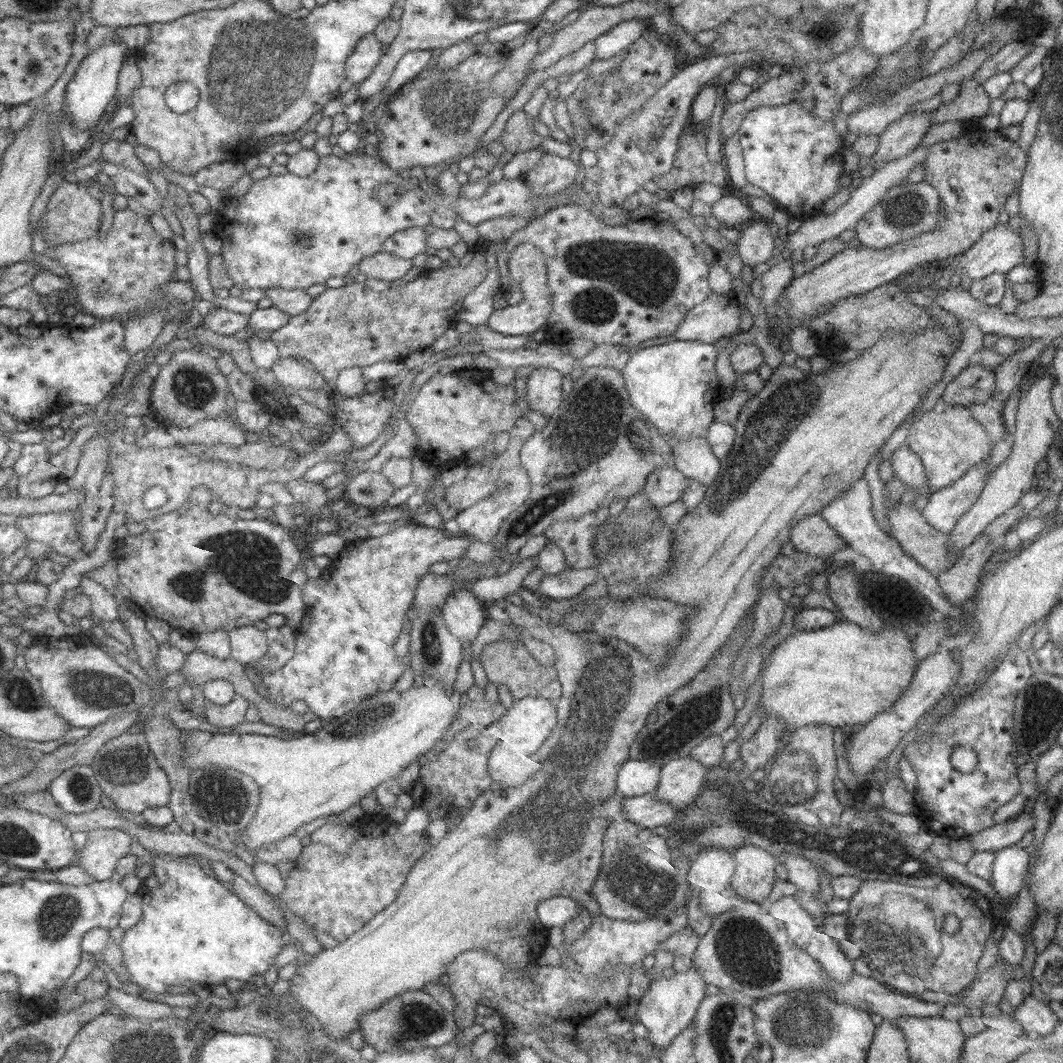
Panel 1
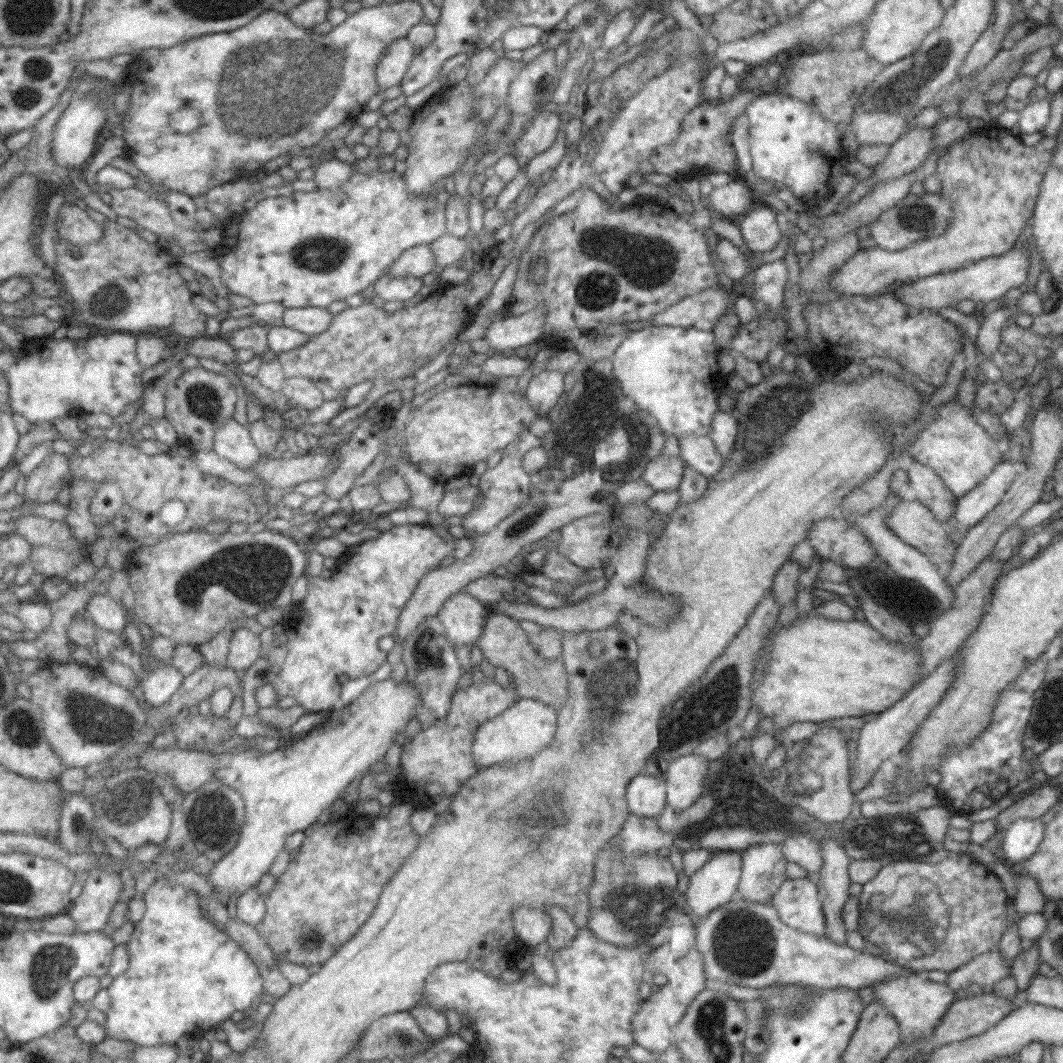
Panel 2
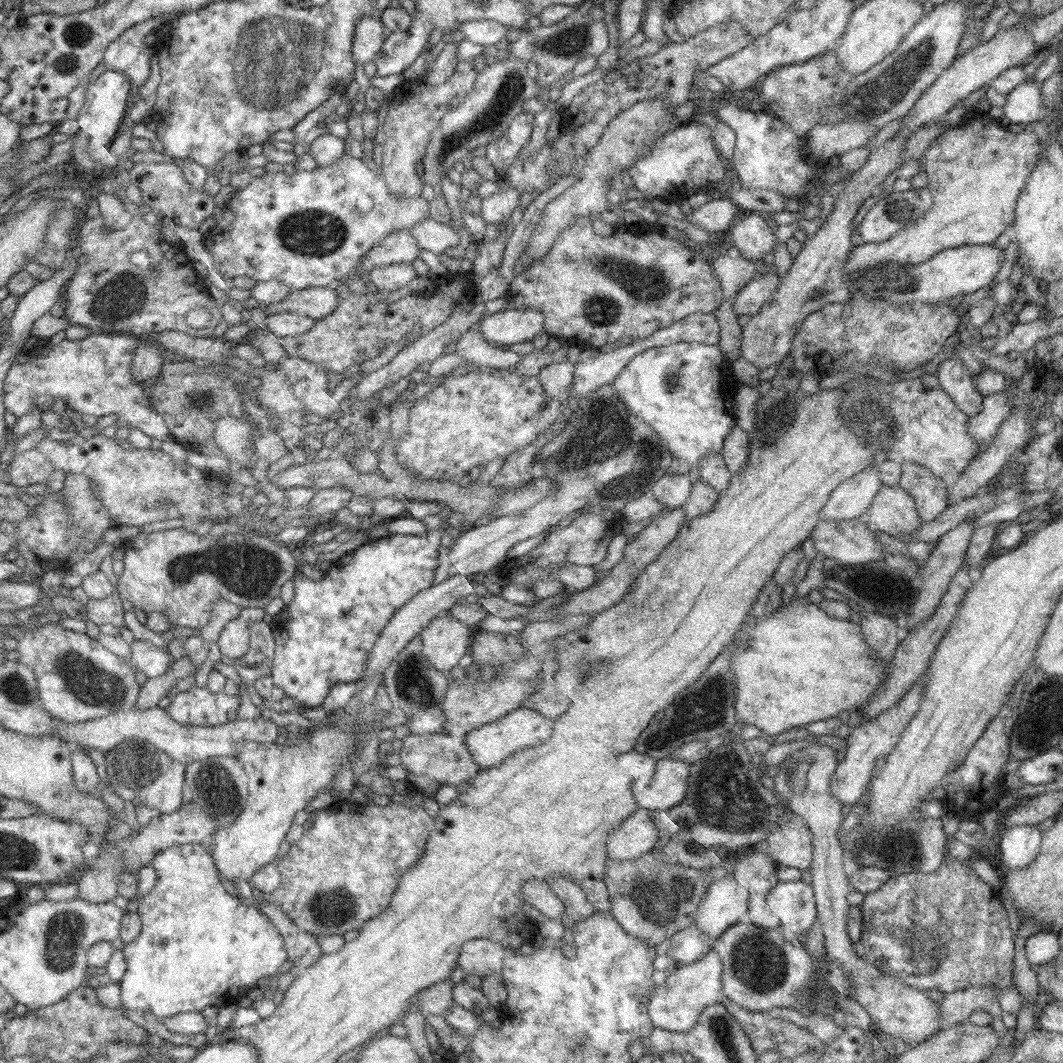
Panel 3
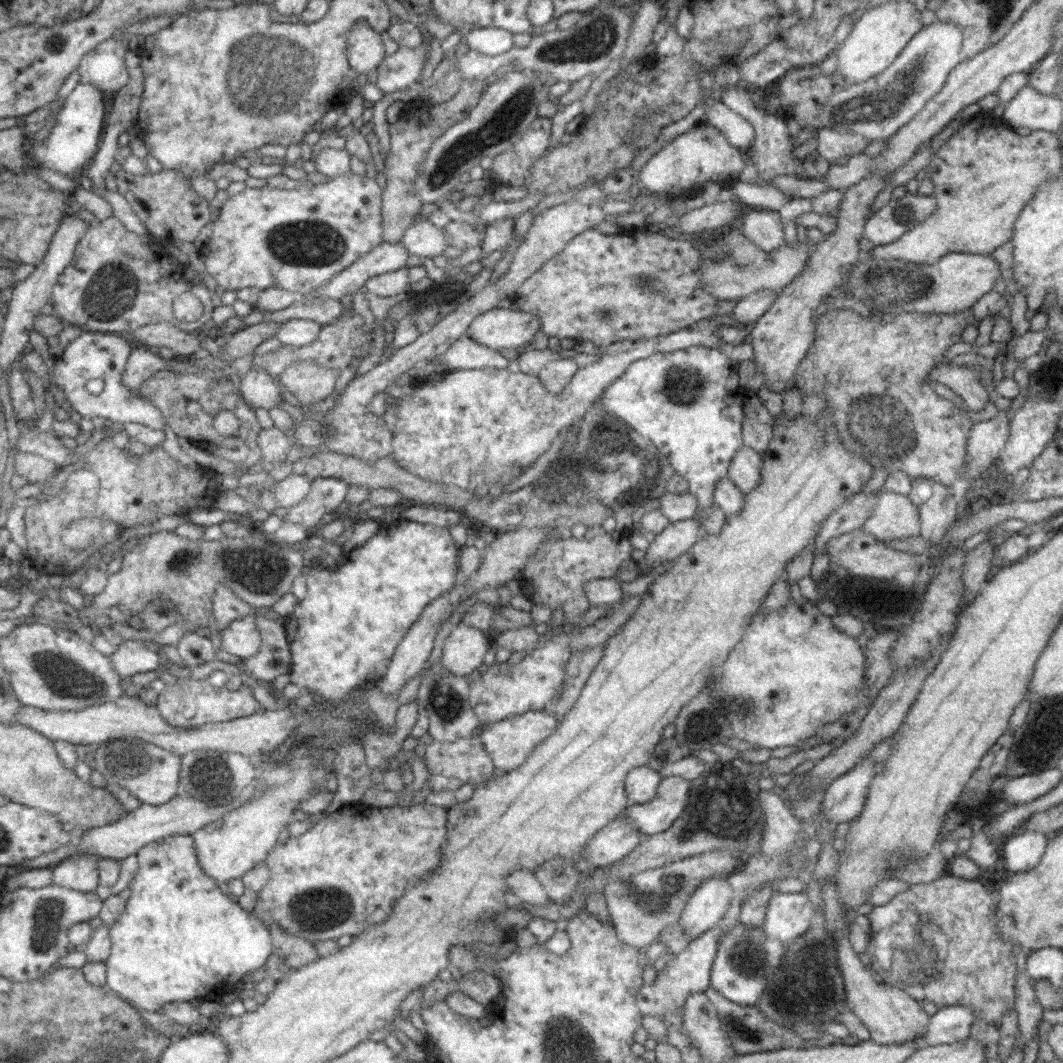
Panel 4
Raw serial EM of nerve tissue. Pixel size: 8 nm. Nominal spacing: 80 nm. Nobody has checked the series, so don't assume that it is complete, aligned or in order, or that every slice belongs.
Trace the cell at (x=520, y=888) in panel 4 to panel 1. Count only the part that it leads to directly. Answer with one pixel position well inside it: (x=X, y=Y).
(x=555, y=912)

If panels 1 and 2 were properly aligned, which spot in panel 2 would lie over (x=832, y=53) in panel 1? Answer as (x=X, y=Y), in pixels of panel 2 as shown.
(x=846, y=52)

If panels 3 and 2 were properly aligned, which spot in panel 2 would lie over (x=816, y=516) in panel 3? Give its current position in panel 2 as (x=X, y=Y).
(x=822, y=519)

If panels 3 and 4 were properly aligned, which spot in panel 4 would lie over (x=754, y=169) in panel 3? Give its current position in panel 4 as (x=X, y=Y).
(x=768, y=168)

